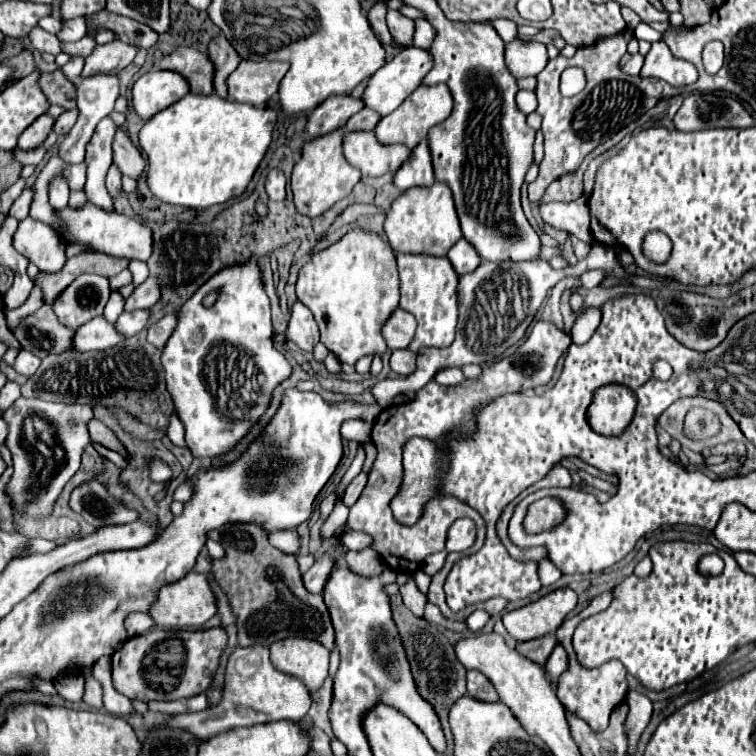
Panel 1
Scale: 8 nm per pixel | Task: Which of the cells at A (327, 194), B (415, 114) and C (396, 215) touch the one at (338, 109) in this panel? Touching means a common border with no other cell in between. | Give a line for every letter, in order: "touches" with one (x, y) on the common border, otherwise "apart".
A: touches (327, 133)
B: apart
C: apart

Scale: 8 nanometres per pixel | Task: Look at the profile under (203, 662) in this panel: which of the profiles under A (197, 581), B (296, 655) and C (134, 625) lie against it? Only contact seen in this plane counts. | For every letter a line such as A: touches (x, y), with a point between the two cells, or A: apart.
A: touches (180, 629)
B: apart
C: touches (139, 634)

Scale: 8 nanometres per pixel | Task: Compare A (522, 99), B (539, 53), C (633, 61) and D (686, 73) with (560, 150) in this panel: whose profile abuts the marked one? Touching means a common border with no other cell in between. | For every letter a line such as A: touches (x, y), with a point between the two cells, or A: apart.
A: touches (536, 99)
B: touches (543, 67)
C: touches (623, 71)
D: touches (655, 78)

